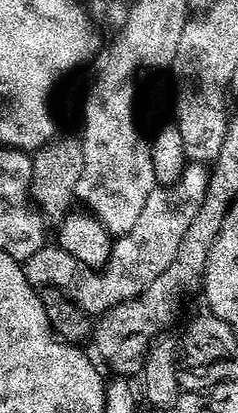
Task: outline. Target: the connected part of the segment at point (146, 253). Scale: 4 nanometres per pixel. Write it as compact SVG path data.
M188 163L175 185L157 187L150 199L146 199L146 207L142 207L138 223L113 240L110 259L99 271L87 268L84 262L74 259L74 255L61 249L59 244L48 243L30 260L23 262L26 279L37 287L63 289L66 296L89 315L109 313L123 301L134 299L143 289L150 287L150 283L154 283L154 279L158 279L170 263L174 263L178 246L182 244L182 235L186 235L186 227L190 227L208 189L210 175L203 169L201 164Z

